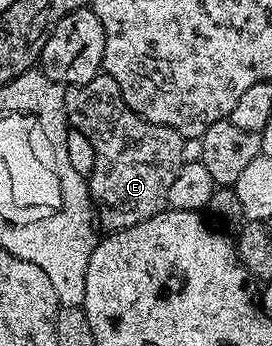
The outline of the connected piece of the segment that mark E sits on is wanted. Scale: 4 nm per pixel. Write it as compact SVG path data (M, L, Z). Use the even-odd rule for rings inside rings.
M102 72L93 80L89 80L89 84L66 87L63 99L66 125L72 130L85 132L85 136L89 136L89 144L93 144L95 159L93 172L87 178L87 191L91 194L91 205L97 215L98 225L102 229L104 226L104 231L107 232L133 228L133 224L141 224L141 220L149 220L149 216L164 209L167 206L169 187L173 185L173 179L177 177L177 172L185 161L183 135L173 128L153 124L137 116L137 112L133 112L133 108L125 104L121 88L117 88L117 80Z

